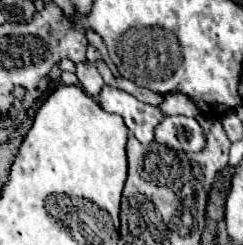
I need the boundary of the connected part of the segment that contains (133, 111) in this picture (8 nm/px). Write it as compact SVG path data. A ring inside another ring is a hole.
M104 86L104 90L98 96L98 102L106 112L120 114L124 118L128 130L142 144L150 144L154 140L154 128L164 118L162 112L158 112L158 108L144 104L144 102L136 100L132 94L126 94L126 92L122 92L118 88L110 88L110 86Z

